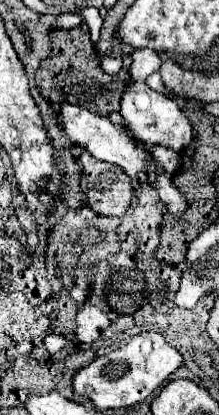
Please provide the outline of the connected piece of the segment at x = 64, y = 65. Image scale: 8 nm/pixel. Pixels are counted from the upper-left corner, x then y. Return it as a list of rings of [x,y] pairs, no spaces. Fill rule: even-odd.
[[[80,25],[74,29],[54,29],[50,33],[52,41],[52,57],[46,59],[40,69],[36,71],[36,87],[50,103],[70,103],[80,105],[100,115],[110,115],[112,111],[120,109],[120,99],[124,89],[130,83],[130,73],[126,67],[118,71],[116,77],[102,71],[98,55],[90,43],[88,25]]]

